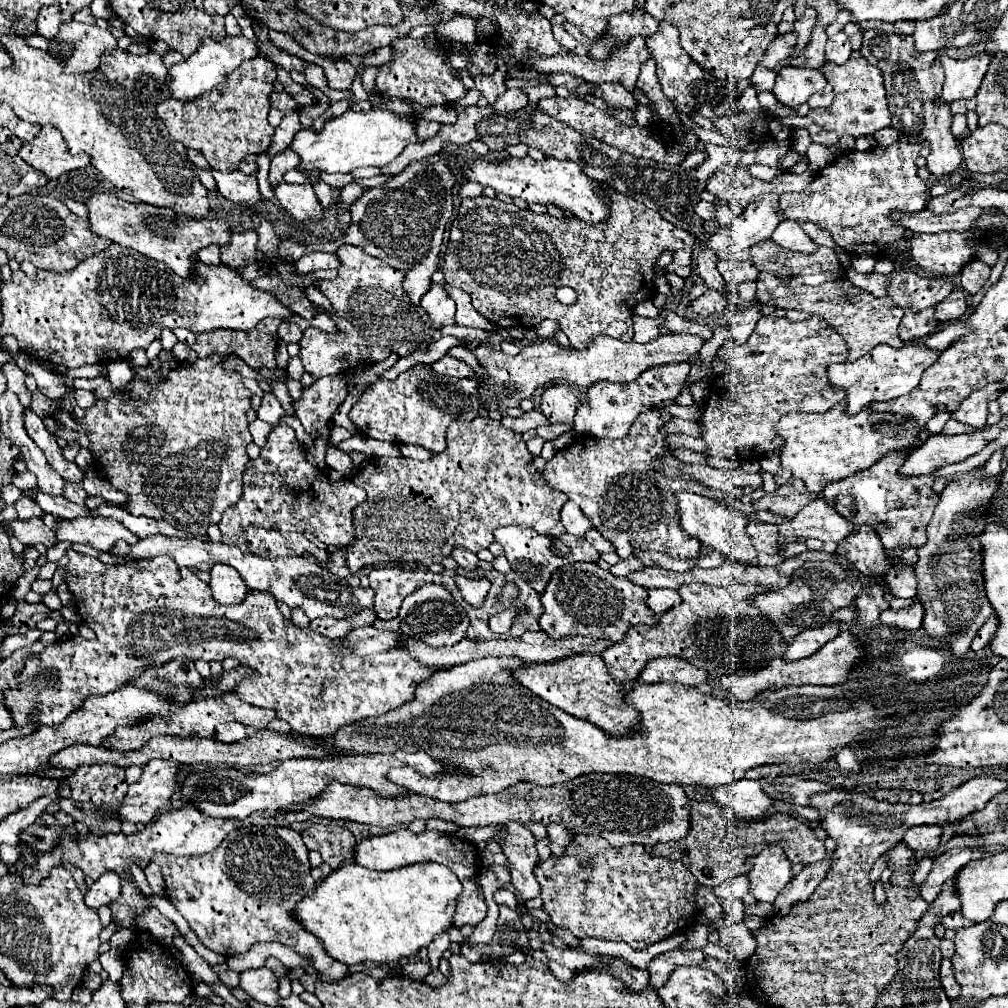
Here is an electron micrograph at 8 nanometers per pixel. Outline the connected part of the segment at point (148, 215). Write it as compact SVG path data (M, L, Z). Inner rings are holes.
M111 193L91 195L87 199L87 209L89 209L87 223L89 223L91 233L99 233L99 237L107 237L109 241L113 241L117 245L125 245L147 257L163 261L179 277L191 277L191 259L189 257L197 257L199 249L203 249L211 243L217 243L217 245L229 243L231 231L225 221L213 219L207 223L205 219L183 217L181 213L175 213L173 209L167 209L167 207L125 201Z

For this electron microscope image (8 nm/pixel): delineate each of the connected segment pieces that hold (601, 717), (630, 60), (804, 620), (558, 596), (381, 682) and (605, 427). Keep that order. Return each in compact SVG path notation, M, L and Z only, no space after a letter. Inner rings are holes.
M579 653L575 657L569 657L569 661L553 661L549 665L525 665L515 671L511 671L513 677L539 695L543 701L567 711L569 715L587 719L595 725L599 725L603 731L607 731L613 737L627 735L637 721L637 711L623 703L623 685L617 685L603 659L593 653Z
M631 41L629 45L623 45L619 49L615 49L607 59L603 61L595 61L587 55L573 55L573 53L559 53L555 57L535 57L535 53L531 53L531 61L527 61L527 67L539 71L539 73L573 73L589 83L603 83L603 81L619 81L625 85L625 89L633 91L637 77L639 77L639 65L651 57L649 47L641 41Z
M809 561L799 571L791 575L791 583L777 591L765 591L749 599L755 609L759 609L773 625L779 629L783 641L793 639L803 629L811 629L811 625L823 625L833 611L847 607L861 591L861 581L847 567L833 561Z
M575 563L567 565L567 569L557 569L547 589L541 593L541 605L543 613L539 617L539 627L553 639L563 635L587 635L587 637L605 637L619 643L633 625L637 623L655 625L659 619L655 613L651 613L647 605L647 589L633 585L623 577L615 577L609 571L597 567L595 563Z
M67 549L67 585L75 595L75 603L79 605L81 619L95 631L95 641L79 643L77 653L57 653L49 651L49 645L39 655L29 655L25 659L25 667L17 673L17 689L5 691L5 705L11 709L13 727L23 727L29 723L29 717L35 717L39 725L57 725L71 711L79 709L89 695L105 695L115 689L121 689L125 683L141 677L149 667L159 667L171 659L185 657L191 661L197 659L217 659L235 657L241 665L247 665L257 671L257 675L249 677L239 685L237 695L255 705L267 707L277 713L277 719L287 721L293 731L315 735L315 737L331 737L337 727L349 725L353 721L361 721L365 717L383 715L407 701L413 699L415 685L429 675L433 675L435 667L425 667L415 661L405 651L393 649L383 651L373 657L359 657L355 653L335 653L331 651L331 641L315 631L301 629L285 619L271 593L249 591L243 603L221 607L213 603L209 595L209 585L205 585L193 571L187 567L177 567L169 557L155 557L151 561L139 563L123 563L123 565L105 565L95 557L75 553Z
M689 363L661 365L659 369L647 369L647 373L641 373L635 381L625 381L619 385L611 381L599 381L595 385L589 385L585 401L579 403L577 407L573 429L581 435L621 439L627 435L631 423L639 417L639 413L643 413L643 409L651 409L655 405L661 405L663 401L677 399L681 389L685 387L689 371L691 371Z

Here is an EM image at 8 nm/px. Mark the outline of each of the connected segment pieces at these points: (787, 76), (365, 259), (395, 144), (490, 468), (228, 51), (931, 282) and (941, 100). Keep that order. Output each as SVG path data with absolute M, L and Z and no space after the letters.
M783 67L777 73L777 81L773 87L773 95L787 107L797 109L805 103L813 93L823 91L827 79L819 69L807 67Z
M343 245L337 251L337 257L341 261L339 277L333 281L315 281L315 287L333 305L333 311L321 309L321 313L327 313L333 319L337 333L327 333L315 327L303 331L303 339L299 341L299 357L305 371L313 373L315 379L339 375L353 371L363 361L379 363L391 353L407 357L415 349L427 349L431 345L435 329L431 323L427 323L427 313L423 313L419 305L411 305L411 299L407 293L403 293L401 271L353 245Z
M347 111L331 121L321 131L301 129L297 131L289 149L299 155L297 169L321 171L321 173L351 173L357 167L377 165L383 167L393 161L409 143L417 143L415 127L411 119L403 119L391 111Z
M475 417L475 421L451 423L447 429L447 449L435 453L427 463L405 457L369 459L353 477L353 483L365 489L367 499L352 512L355 541L347 545L349 571L357 573L363 567L391 561L409 569L429 567L447 557L455 545L477 553L495 541L493 531L501 525L527 525L543 535L563 535L565 527L561 525L559 511L567 497L547 487L541 473L529 473L525 469L531 457L519 433L505 429L499 421L489 417Z
M225 37L221 41L203 41L203 45L185 61L179 61L169 69L167 75L167 89L169 97L179 101L191 101L193 97L201 97L203 93L221 85L229 73L233 73L243 61L249 61L259 55L259 49L247 37Z
M903 269L891 271L887 279L889 279L887 295L895 301L895 305L899 305L901 309L911 309L911 311L923 311L923 309L935 307L953 289L951 281L919 277L917 273L903 271Z
M979 53L965 61L957 61L951 57L941 57L941 65L945 69L945 81L941 95L935 99L935 105L951 105L957 99L975 97L983 75L991 63L991 53Z

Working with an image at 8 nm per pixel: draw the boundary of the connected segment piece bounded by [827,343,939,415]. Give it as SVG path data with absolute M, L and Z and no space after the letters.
M921 343L915 345L905 345L901 349L893 349L889 345L879 345L859 357L857 361L847 361L847 363L833 363L827 367L827 377L831 385L839 387L845 391L845 403L847 403L847 413L857 415L865 405L871 401L889 401L895 397L901 397L905 393L911 393L919 381L923 371L939 357L939 353L927 349Z

